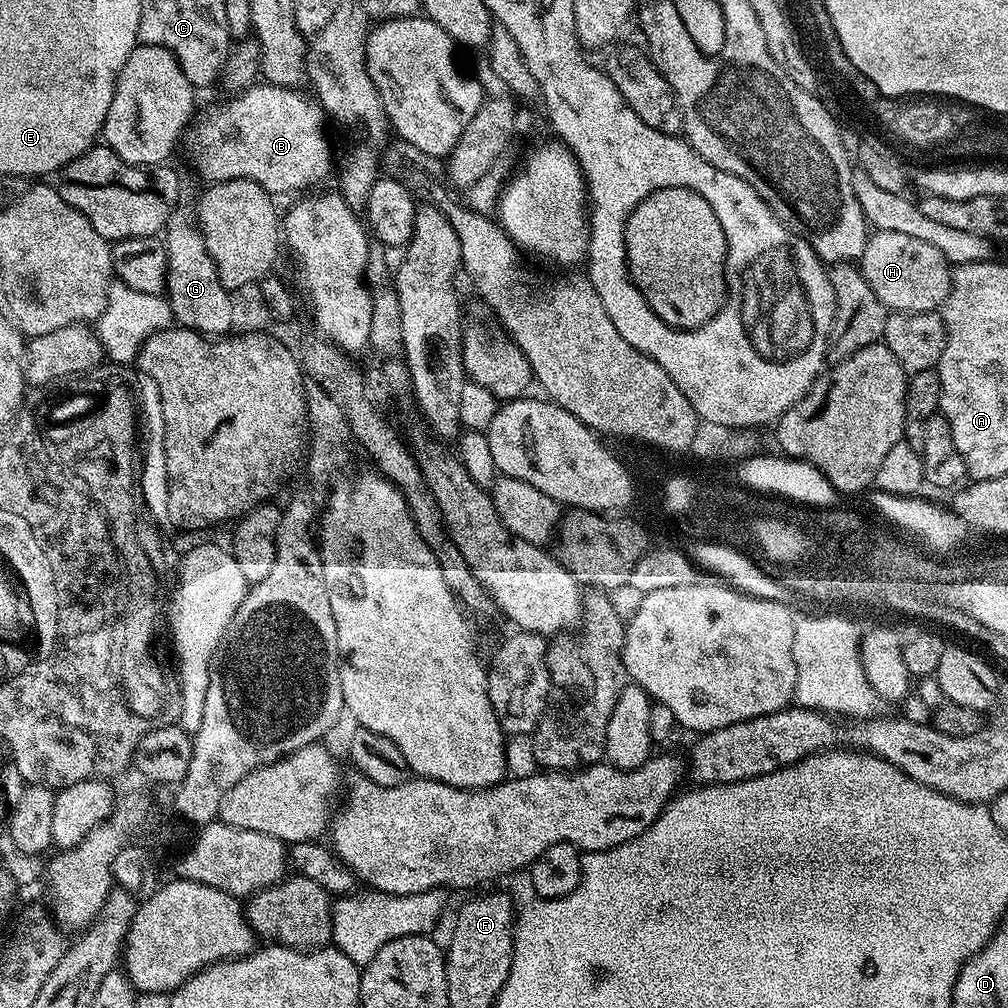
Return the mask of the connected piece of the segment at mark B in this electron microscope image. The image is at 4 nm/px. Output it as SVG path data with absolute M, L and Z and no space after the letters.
M257 82L252 85L252 87L247 88L245 92L237 92L235 94L229 95L227 98L228 100L224 100L221 102L220 105L217 106L217 108L208 108L205 110L204 113L197 115L195 119L191 121L190 127L187 129L186 132L186 144L188 140L188 156L190 159L192 159L192 164L194 167L197 168L198 171L201 172L202 175L205 176L205 181L208 182L219 182L222 180L249 180L250 182L258 182L258 186L262 186L263 188L266 189L267 192L271 192L273 194L279 194L279 192L296 192L299 193L301 190L299 188L304 188L307 186L307 184L312 184L315 182L315 180L324 180L327 178L328 175L331 174L333 175L334 172L334 158L332 162L332 144L330 141L328 141L328 136L326 133L324 133L324 122L326 123L326 115L324 112L324 109L320 107L320 105L317 103L315 99L311 95L308 96L303 96L303 91L294 89L294 88L279 88L278 86L274 86L273 84L269 84L267 82Z

